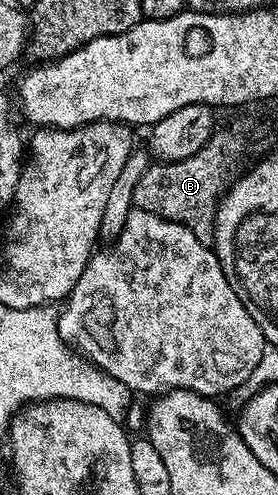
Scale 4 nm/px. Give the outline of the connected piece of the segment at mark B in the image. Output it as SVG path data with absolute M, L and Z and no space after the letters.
M237 118L222 130L221 127L214 129L207 144L203 144L203 148L199 148L195 156L187 156L187 160L178 162L154 161L147 172L143 172L139 184L135 184L134 207L143 212L151 212L163 220L183 224L191 232L195 232L195 240L212 247L217 205L225 191L246 173L250 165L249 154L256 152L260 138L261 134L251 119Z

